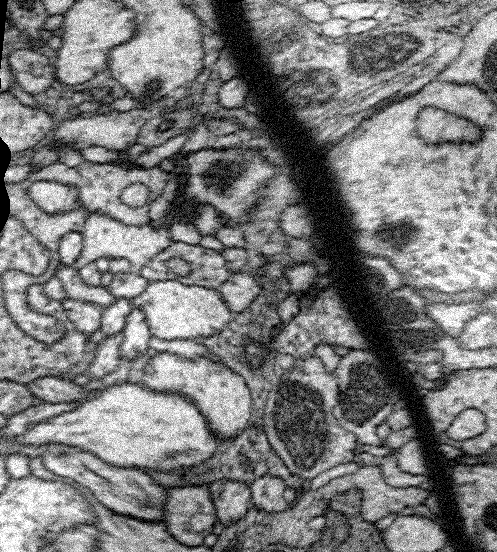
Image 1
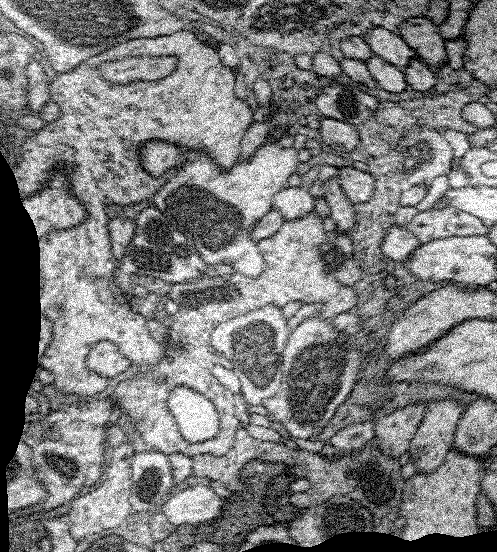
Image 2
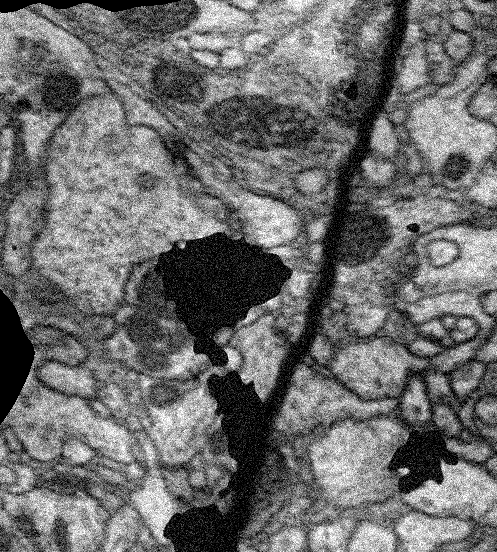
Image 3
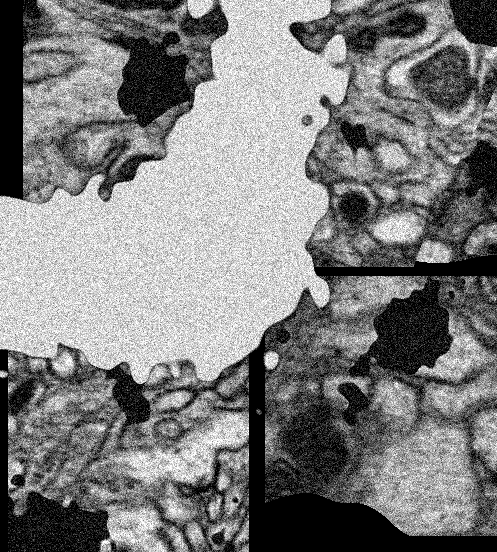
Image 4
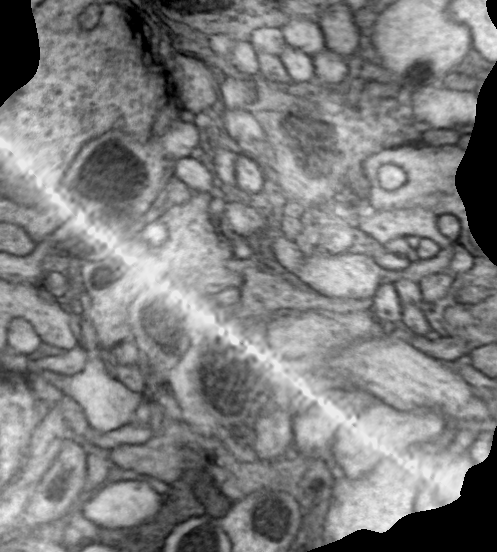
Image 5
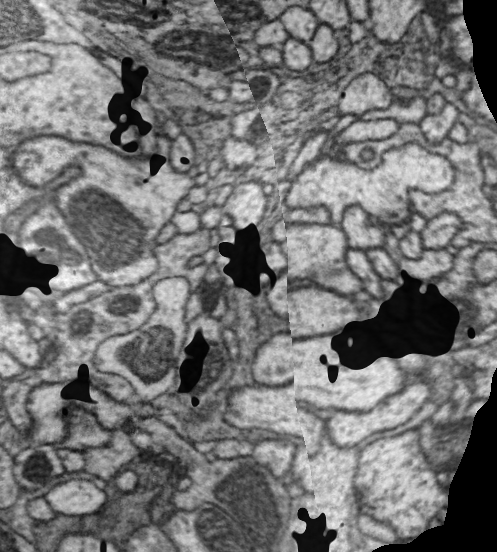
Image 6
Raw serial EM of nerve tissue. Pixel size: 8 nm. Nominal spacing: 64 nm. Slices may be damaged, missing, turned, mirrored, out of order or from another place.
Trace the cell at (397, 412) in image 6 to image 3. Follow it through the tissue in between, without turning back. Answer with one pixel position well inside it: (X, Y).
(418, 536)

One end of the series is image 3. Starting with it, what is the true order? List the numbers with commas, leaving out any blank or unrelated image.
3, 5, 1, 2, 4, 6

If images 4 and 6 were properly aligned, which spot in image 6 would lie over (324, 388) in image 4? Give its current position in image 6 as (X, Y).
(257, 456)

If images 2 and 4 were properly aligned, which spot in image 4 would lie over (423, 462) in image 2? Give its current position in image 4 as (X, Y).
(388, 429)

